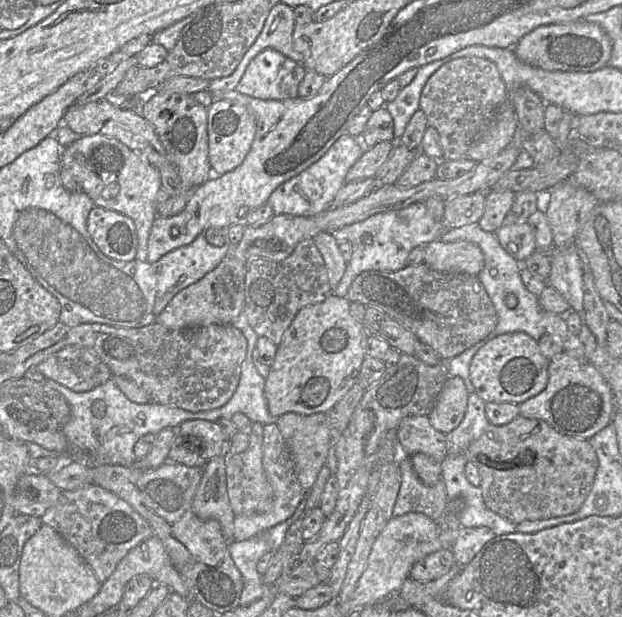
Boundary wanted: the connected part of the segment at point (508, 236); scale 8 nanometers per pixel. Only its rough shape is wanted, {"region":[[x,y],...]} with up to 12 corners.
{"region":[[527,222],[503,224],[495,234],[520,263],[536,250]]}

